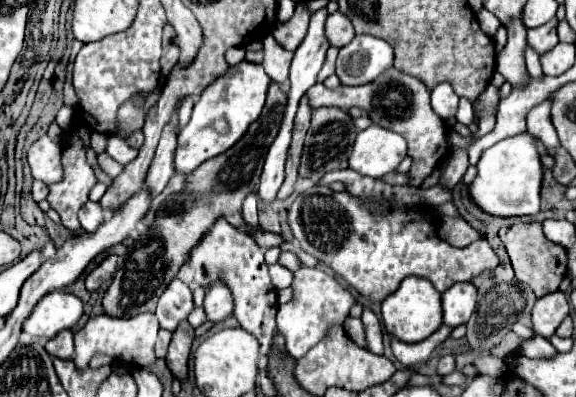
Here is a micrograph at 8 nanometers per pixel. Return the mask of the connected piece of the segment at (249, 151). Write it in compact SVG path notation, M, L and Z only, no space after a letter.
M272 83L268 89L268 101L258 121L254 121L248 133L226 153L208 159L186 177L186 187L180 193L170 195L166 203L156 213L156 221L150 225L148 233L140 235L124 257L124 265L112 277L110 287L104 293L104 313L114 317L134 317L140 313L156 311L158 297L164 287L176 277L178 269L186 263L186 255L190 255L192 247L198 245L198 239L210 231L216 219L226 219L234 227L244 227L242 219L242 201L250 195L260 181L260 173L264 167L264 157L274 141L278 127L282 123L282 113L286 107L286 93Z

